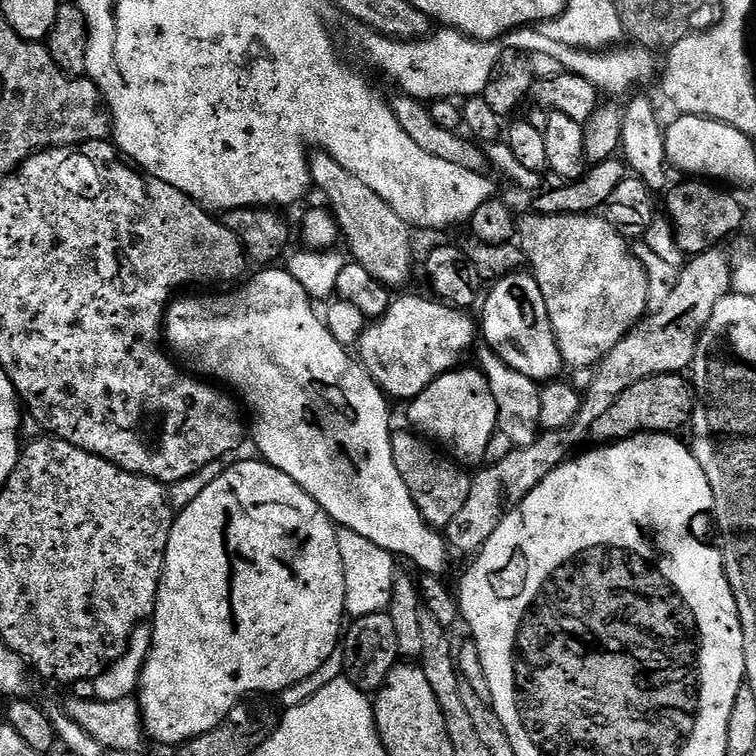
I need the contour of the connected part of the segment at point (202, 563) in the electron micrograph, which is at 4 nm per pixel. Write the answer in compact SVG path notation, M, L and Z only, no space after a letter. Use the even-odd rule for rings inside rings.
M263 459L240 460L236 465L225 467L223 474L214 479L206 490L185 509L175 513L170 542L164 555L164 573L160 579L160 592L156 596L156 611L150 617L152 626L152 649L140 672L138 699L144 719L144 730L149 741L179 746L214 730L241 703L243 696L255 692L279 694L294 686L302 678L310 678L322 662L337 655L342 644L342 629L346 624L344 603L346 582L342 570L342 554L338 554L337 525L320 509L318 502L303 492L282 470L264 463Z

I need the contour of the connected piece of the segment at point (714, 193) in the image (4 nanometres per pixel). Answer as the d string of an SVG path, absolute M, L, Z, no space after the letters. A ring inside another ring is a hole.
M700 178L685 179L685 184L673 187L667 193L668 216L676 231L676 244L685 252L685 257L700 256L703 252L713 251L719 240L732 236L744 224L744 208L740 200L727 187L705 182ZM720 187L720 188L715 188ZM672 192L672 193L671 193Z

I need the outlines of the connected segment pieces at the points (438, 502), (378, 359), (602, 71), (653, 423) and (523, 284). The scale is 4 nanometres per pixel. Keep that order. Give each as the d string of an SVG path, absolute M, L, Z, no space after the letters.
M415 431L392 432L392 453L394 466L398 466L398 474L402 482L406 482L406 490L414 498L420 516L428 525L443 530L449 522L462 510L466 497L470 494L472 476L463 467L457 466L447 455L435 452L431 443L425 442Z
M404 296L401 300L393 299L389 303L386 314L373 323L376 325L373 328L372 325L365 327L363 334L360 335L359 363L369 377L375 380L376 387L384 393L385 397L393 401L396 399L411 402L439 376L453 371L460 364L458 362L463 358L464 351L468 347L471 349L477 343L475 340L478 340L478 324L468 316L471 315L467 311L453 308L432 298L423 300L420 296Z
M529 26L520 28L508 34L506 38L507 47L512 50L523 52L528 56L540 54L554 63L560 65L563 71L578 74L586 78L588 82L607 97L612 98L616 92L622 93L624 97L631 95L635 90L650 83L658 76L658 64L656 68L655 53L646 47L630 44L630 47L620 46L609 50L593 50L578 48L567 45L564 42L552 41L549 37L542 35L538 28Z
M667 372L650 378L642 378L642 382L634 382L627 390L622 390L614 403L594 421L590 436L596 439L597 445L616 444L620 440L631 440L645 434L676 434L679 428L687 429L692 418L694 393L692 385L683 375Z
M517 270L512 273L512 275L507 276L506 278L502 278L501 280L495 281L491 285L492 288L488 292L488 297L483 297L482 300L482 308L484 304L484 324L482 320L482 340L485 345L489 348L493 348L494 351L498 354L498 358L502 358L502 362L506 362L506 366L510 366L513 368L515 372L518 374L526 374L526 378L530 378L531 380L535 380L537 382L552 382L557 379L556 376L560 372L560 368L563 369L565 367L564 359L560 357L560 351L558 350L558 346L556 345L556 339L554 338L554 330L550 327L550 318L548 317L548 311L546 310L546 302L542 298L542 290L540 289L540 283L536 280L533 280L531 275L527 271Z

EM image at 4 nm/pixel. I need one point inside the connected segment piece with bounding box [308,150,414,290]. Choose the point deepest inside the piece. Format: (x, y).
(378, 239)

